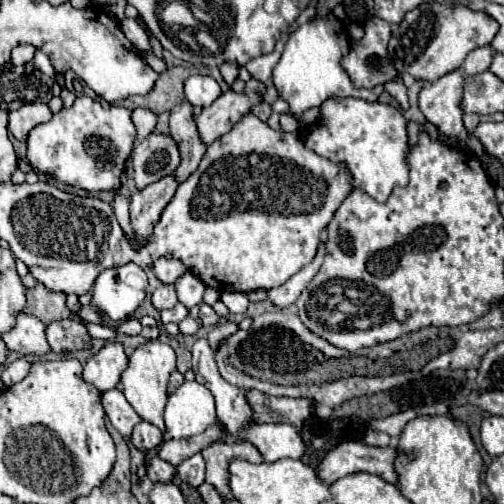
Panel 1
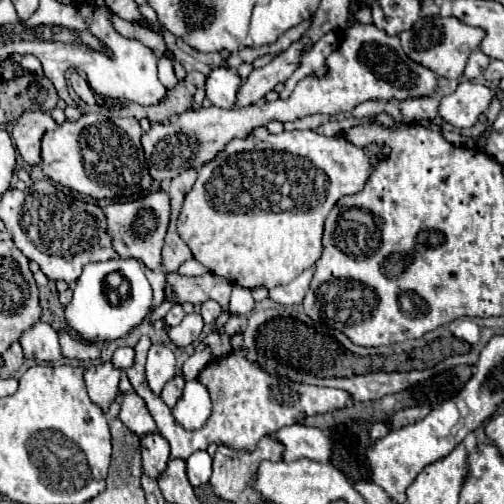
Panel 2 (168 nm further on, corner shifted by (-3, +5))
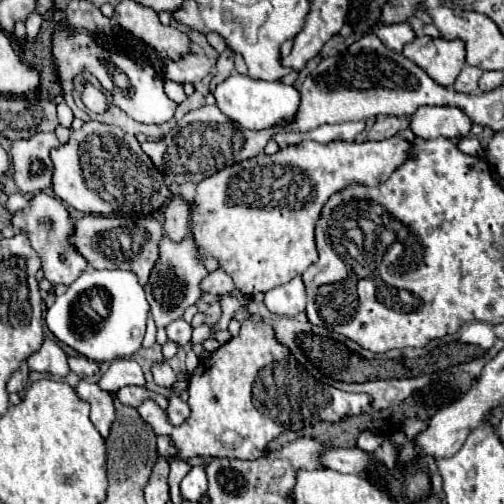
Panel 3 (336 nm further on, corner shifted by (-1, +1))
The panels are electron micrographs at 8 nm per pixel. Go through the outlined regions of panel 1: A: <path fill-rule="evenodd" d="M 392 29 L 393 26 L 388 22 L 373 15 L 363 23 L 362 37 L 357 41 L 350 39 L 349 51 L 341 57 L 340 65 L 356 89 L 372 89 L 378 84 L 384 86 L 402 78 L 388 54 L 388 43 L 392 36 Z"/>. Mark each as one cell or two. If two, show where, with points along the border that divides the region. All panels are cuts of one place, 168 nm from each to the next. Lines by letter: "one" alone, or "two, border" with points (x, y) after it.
A: one

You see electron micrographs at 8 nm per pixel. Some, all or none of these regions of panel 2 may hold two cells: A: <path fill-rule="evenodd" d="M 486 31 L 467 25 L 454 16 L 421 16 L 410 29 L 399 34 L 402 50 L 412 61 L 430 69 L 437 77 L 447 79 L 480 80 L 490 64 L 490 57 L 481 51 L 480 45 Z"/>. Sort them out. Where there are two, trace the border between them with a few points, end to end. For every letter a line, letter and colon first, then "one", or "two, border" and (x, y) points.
A: two, border (478, 49), (474, 50), (467, 58), (463, 69), (463, 77)

